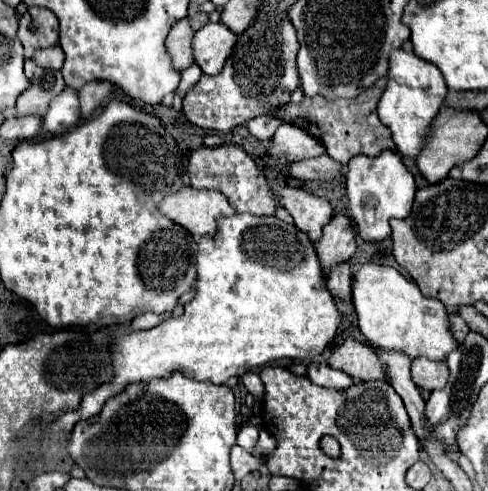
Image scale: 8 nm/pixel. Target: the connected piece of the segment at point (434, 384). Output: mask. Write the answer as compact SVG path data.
M417 357L411 363L411 377L415 385L425 391L443 389L449 379L449 367L445 361L431 361L427 357Z

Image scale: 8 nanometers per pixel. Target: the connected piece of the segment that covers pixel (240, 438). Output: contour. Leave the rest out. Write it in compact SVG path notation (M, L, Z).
M247 425L239 431L237 435L237 445L241 445L245 451L253 451L255 445L257 445L257 439L259 439L259 427L253 427L253 425Z

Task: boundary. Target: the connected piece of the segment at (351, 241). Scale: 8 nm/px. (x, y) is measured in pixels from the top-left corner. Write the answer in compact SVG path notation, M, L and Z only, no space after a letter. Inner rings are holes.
M333 215L325 225L321 241L315 243L317 255L325 271L335 263L347 261L355 253L355 227L347 215Z

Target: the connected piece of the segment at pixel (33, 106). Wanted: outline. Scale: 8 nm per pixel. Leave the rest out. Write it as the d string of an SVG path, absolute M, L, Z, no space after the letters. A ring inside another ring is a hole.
M33 59L25 61L25 75L31 81L31 87L17 97L17 115L45 115L49 101L65 89L61 71L43 69Z

